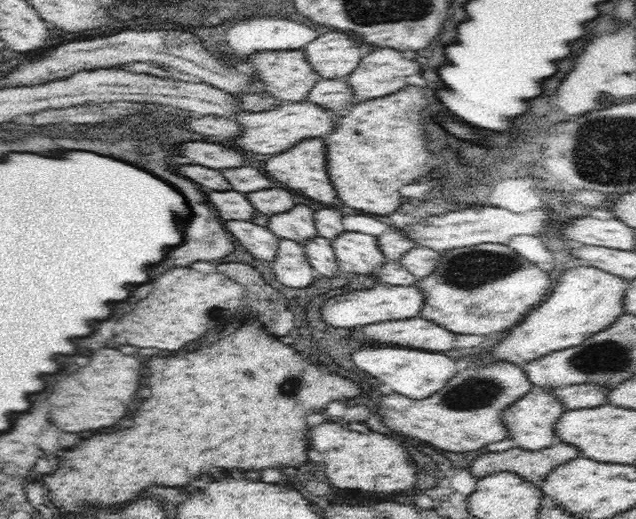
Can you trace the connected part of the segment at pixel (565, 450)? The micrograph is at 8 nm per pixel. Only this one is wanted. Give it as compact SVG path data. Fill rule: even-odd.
M559 442L543 450L529 452L517 447L501 452L480 452L468 469L479 479L495 472L514 472L522 480L538 484L557 466L581 456L578 448Z

